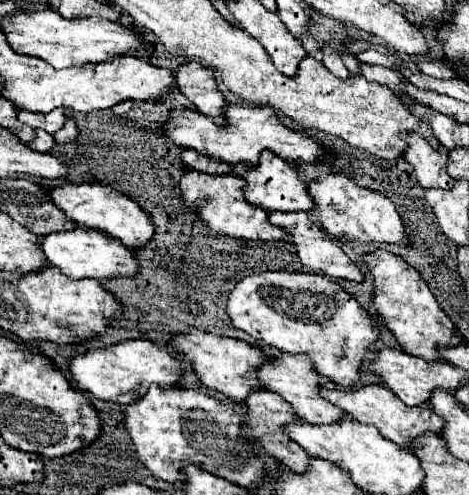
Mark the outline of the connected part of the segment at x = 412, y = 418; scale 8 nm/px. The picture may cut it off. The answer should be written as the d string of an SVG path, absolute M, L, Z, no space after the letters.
M364 386L360 390L338 390L338 388L324 388L322 396L328 398L330 402L334 402L338 408L346 410L346 414L350 414L354 420L362 422L362 424L372 424L380 430L382 436L386 436L388 440L396 442L402 448L410 448L412 442L426 432L434 432L434 434L442 434L444 430L444 420L432 412L430 408L414 408L414 406L406 406L400 398L396 398L388 388L384 386Z

